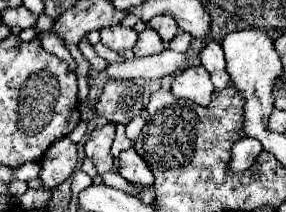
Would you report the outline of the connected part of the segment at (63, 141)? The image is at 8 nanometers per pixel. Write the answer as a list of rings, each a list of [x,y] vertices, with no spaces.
[[[64,136],[58,142],[54,142],[44,158],[42,158],[42,170],[40,170],[40,180],[46,188],[54,188],[60,182],[64,182],[68,176],[74,174],[76,170],[76,162],[78,162],[78,154],[76,154],[76,144]]]

